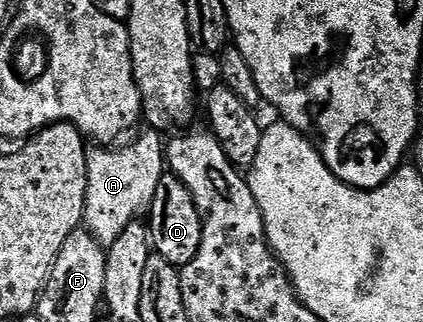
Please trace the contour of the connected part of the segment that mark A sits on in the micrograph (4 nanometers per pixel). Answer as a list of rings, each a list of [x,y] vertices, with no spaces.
[[[146,132],[132,145],[88,148],[83,225],[104,247],[114,243],[125,228],[138,222],[150,210],[157,185],[165,172],[164,138],[159,138],[162,136],[158,132]]]

